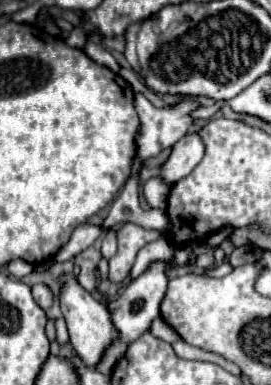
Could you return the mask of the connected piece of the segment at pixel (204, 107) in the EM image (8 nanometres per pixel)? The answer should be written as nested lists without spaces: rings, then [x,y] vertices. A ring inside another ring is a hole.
[[[205,97],[191,98],[192,100],[197,100],[199,103],[199,108],[193,111],[193,118],[195,119],[209,119],[215,111],[218,110],[218,104],[222,104],[224,101],[212,102],[212,99]]]

